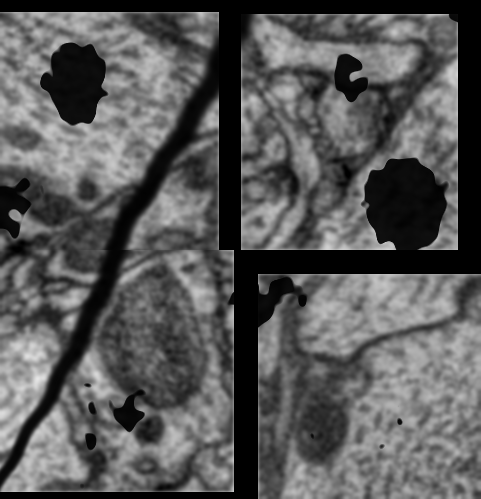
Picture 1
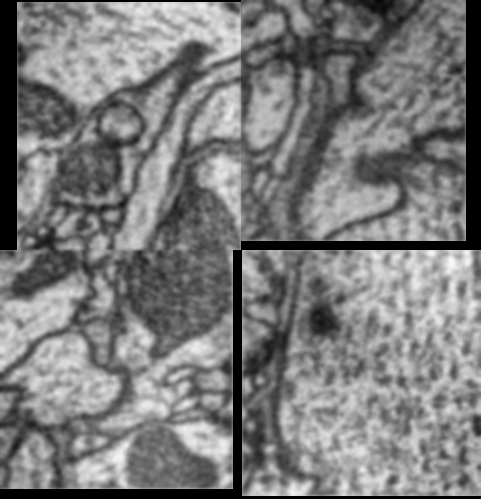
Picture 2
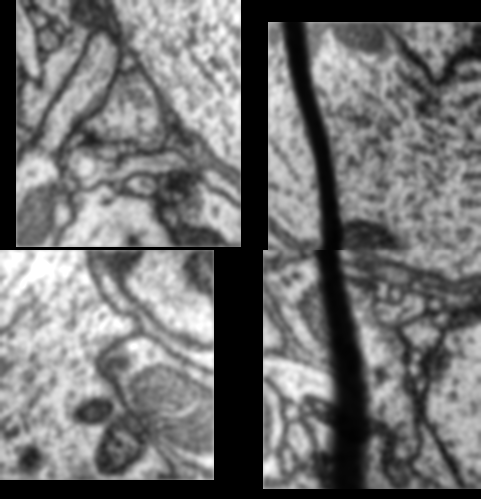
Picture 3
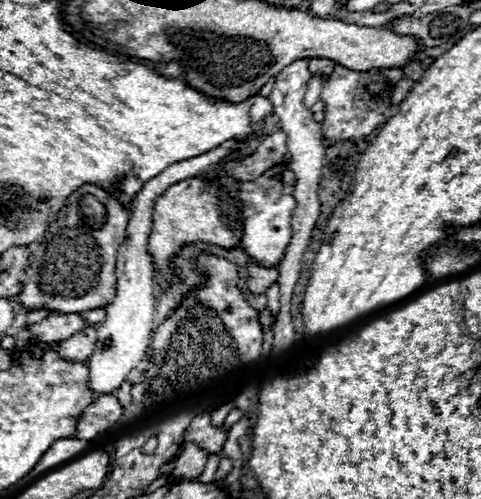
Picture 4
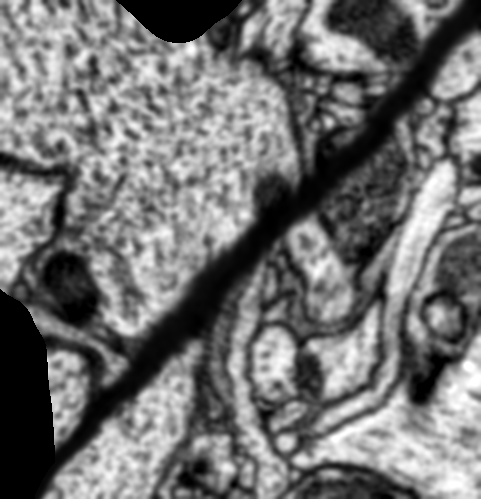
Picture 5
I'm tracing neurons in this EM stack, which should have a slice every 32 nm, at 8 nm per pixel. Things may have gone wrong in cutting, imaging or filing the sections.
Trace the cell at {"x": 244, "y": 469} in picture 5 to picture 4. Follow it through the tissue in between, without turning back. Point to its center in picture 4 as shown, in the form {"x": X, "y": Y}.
{"x": 314, "y": 88}

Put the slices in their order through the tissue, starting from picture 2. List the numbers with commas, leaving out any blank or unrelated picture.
2, 5, 4, 1, 3

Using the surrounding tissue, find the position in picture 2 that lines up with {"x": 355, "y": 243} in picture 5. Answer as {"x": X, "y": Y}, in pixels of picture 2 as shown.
{"x": 205, "y": 212}

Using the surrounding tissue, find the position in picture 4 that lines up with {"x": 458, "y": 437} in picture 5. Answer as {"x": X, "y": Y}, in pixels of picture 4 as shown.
{"x": 119, "y": 132}

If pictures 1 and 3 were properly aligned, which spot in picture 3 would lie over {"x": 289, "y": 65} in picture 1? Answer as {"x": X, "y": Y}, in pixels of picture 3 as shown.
{"x": 59, "y": 155}

